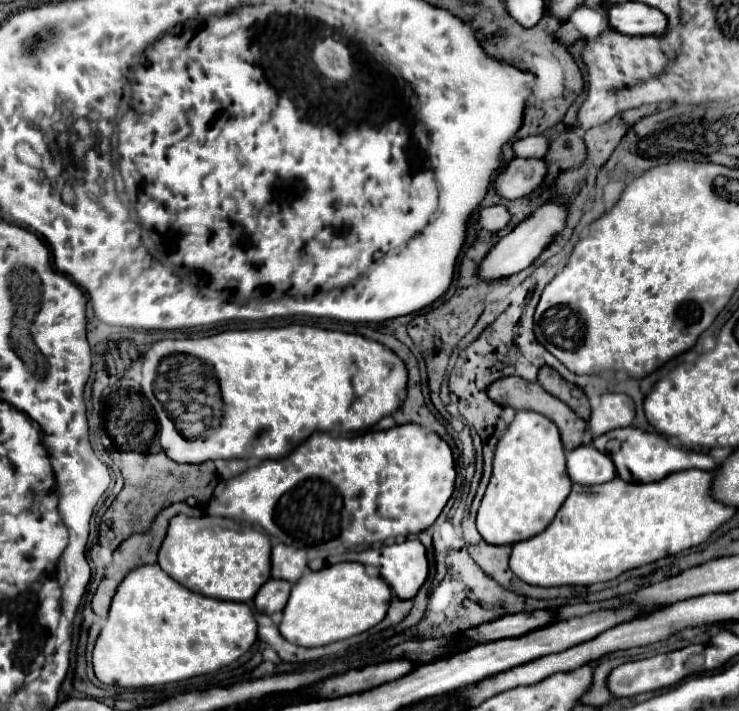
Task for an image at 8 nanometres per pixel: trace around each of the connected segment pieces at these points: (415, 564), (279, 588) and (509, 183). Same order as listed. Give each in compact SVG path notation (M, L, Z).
M407 539L407 541L401 541L401 543L393 543L393 545L383 545L379 549L349 551L349 553L331 557L331 563L339 563L339 561L357 561L357 563L363 563L363 565L377 567L381 577L391 585L391 589L397 593L399 599L413 599L415 593L419 591L419 587L425 583L427 573L429 573L425 547L417 539Z
M269 579L255 595L255 607L257 611L263 611L265 615L273 615L275 611L283 611L287 605L291 591L291 583L279 581L279 579Z
M513 159L495 175L493 187L503 199L519 199L539 187L545 173L547 165L543 159Z

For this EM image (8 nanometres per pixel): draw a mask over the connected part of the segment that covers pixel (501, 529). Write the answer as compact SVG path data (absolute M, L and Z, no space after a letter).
M517 411L513 423L507 427L505 435L497 443L491 483L485 491L485 497L483 497L479 513L477 513L477 529L479 529L481 537L491 545L513 545L513 543L535 537L553 521L555 513L559 511L559 507L571 493L571 485L573 483L567 475L565 451L563 451L563 443L561 443L557 425L551 419L543 417L541 413Z

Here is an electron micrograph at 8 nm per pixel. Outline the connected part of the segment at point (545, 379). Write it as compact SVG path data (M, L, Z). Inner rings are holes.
M543 367L541 371L539 371L539 385L547 391L547 393L551 393L551 395L555 395L557 399L561 399L563 403L567 403L577 415L581 415L581 417L589 417L589 413L583 413L583 411L579 411L579 399L573 395L573 391L571 391L571 383L567 383L559 373L555 373L551 367Z

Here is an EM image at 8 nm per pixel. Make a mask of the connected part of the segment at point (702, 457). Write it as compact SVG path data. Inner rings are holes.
M619 429L619 431L609 431L607 435L601 435L593 441L593 445L609 455L617 467L617 475L621 479L627 479L629 483L655 483L661 481L663 477L675 473L675 471L685 471L685 469L703 469L703 471L715 471L719 467L719 461L715 461L707 453L695 453L695 451L685 451L681 447L673 447L665 437L657 433L647 433L641 429Z

